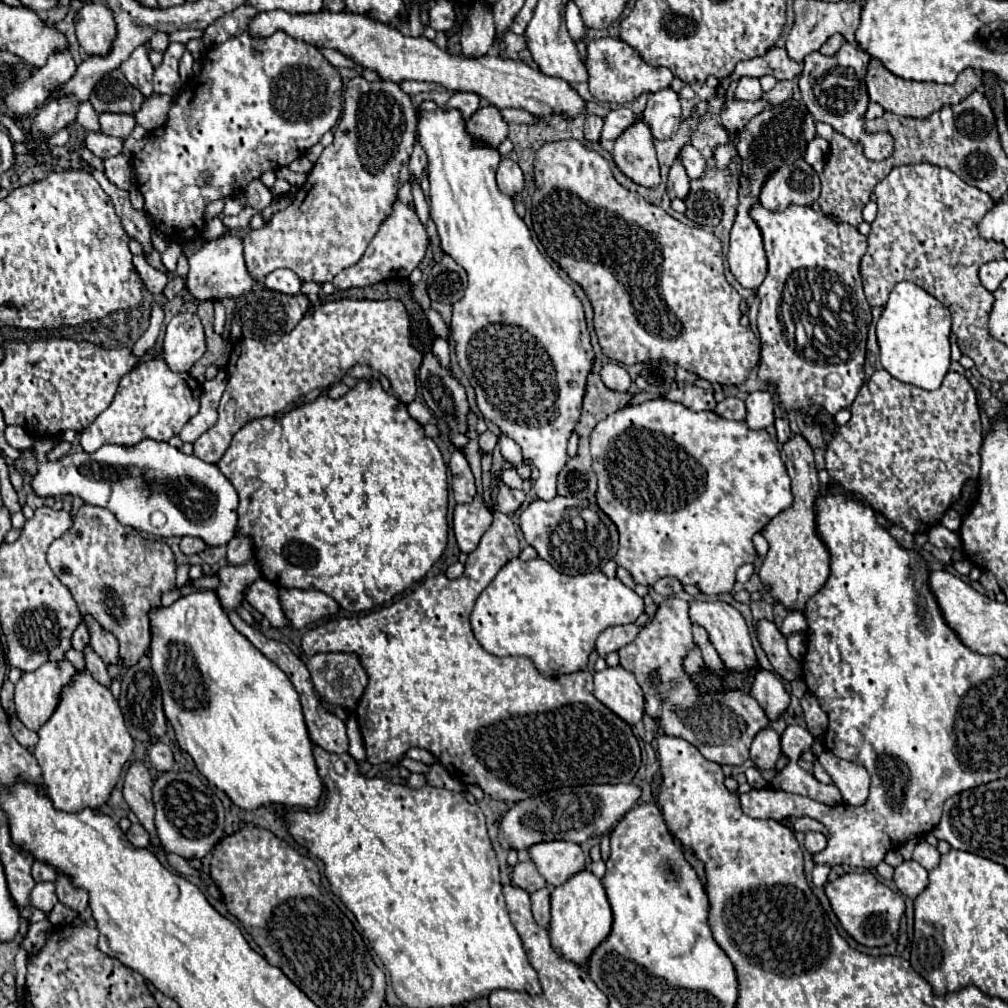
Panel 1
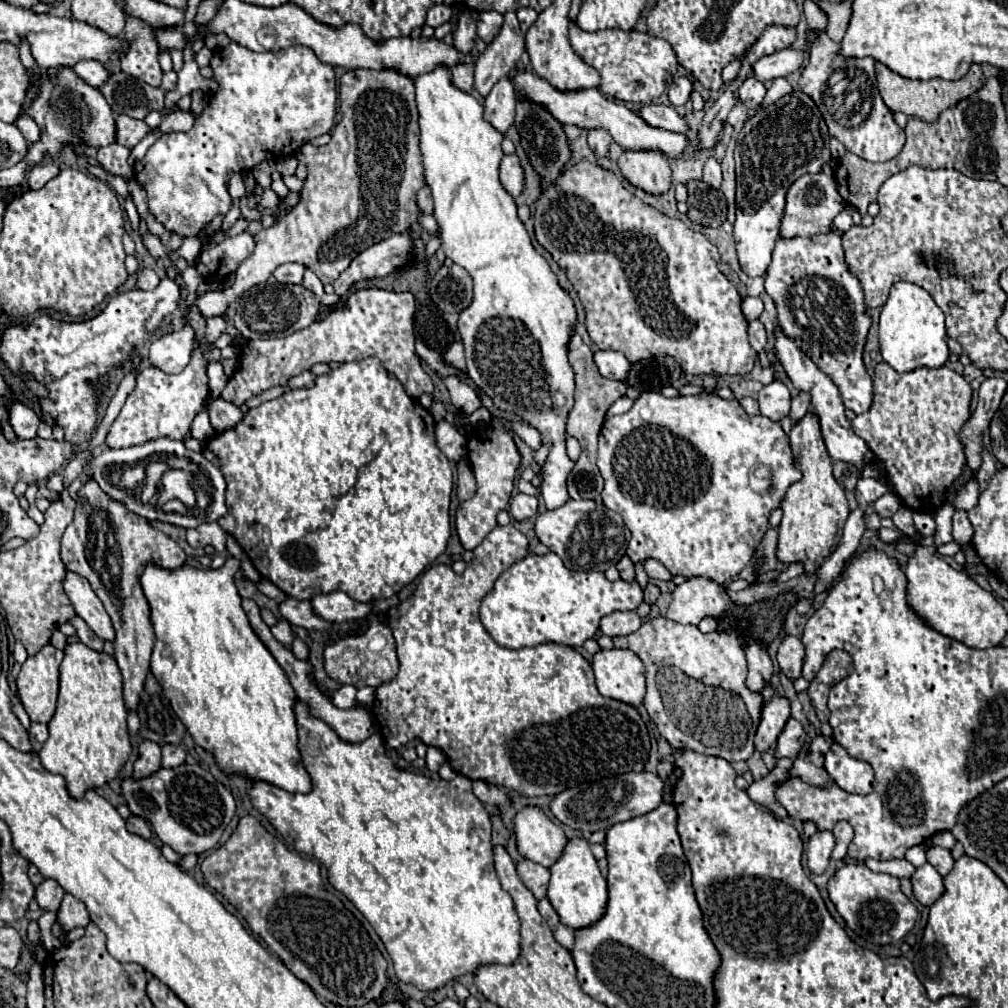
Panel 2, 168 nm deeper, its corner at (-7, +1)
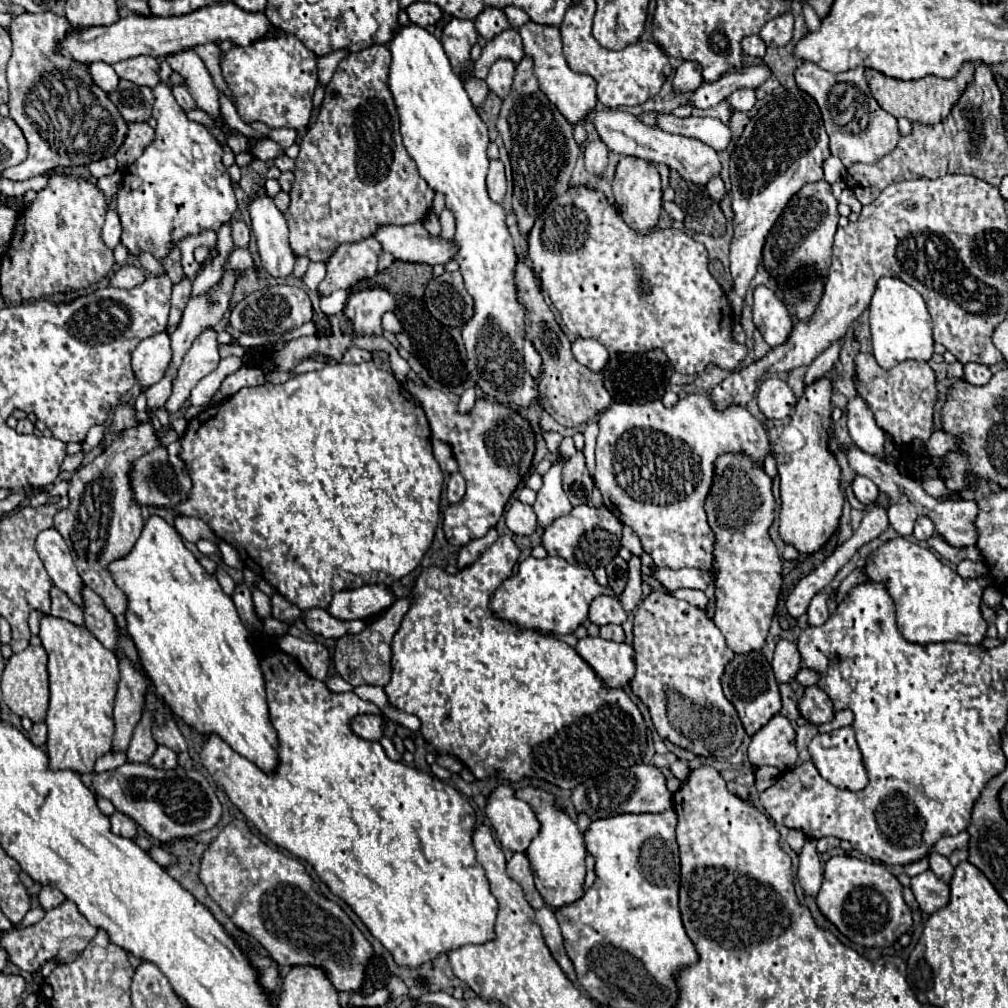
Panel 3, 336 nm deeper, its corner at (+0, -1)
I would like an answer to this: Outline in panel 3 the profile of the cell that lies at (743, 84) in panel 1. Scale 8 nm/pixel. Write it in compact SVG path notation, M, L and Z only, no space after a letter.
M739 89L739 91L733 91L727 99L731 103L731 107L735 111L749 111L753 105L755 105L755 91L753 89Z

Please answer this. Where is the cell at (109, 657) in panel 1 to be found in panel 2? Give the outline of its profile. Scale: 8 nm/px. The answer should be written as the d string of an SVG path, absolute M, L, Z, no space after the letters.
M66 571L66 581L64 581L64 591L70 597L78 617L82 617L88 627L102 639L102 641L114 641L114 627L112 621L108 617L108 613L104 611L102 601L96 597L96 593L92 591L90 583L76 575Z

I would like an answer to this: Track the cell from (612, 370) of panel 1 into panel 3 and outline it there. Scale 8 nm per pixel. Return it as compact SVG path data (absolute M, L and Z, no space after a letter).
M579 337L579 339L575 339L571 343L571 351L573 351L573 357L581 365L589 367L591 371L601 371L605 367L607 359L609 359L607 349L599 341L595 341L595 339L583 339L583 337Z

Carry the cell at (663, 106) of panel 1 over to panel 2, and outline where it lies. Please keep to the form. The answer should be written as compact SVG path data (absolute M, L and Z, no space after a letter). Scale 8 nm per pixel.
M678 77L674 79L674 83L668 87L668 99L674 107L684 105L690 99L690 91L692 91L692 83L686 77Z

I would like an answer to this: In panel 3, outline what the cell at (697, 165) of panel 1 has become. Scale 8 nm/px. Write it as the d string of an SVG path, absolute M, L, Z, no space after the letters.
M721 177L711 179L711 181L707 183L707 191L709 191L711 199L715 199L717 203L721 203L721 199L723 199L723 195L725 195L725 185L723 185Z

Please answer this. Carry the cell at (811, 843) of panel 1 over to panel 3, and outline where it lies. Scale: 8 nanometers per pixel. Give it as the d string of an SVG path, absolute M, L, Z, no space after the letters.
M807 839L801 855L799 855L799 869L797 869L797 879L801 883L801 889L805 895L815 897L819 893L821 881L823 881L823 865L817 855L815 839Z

